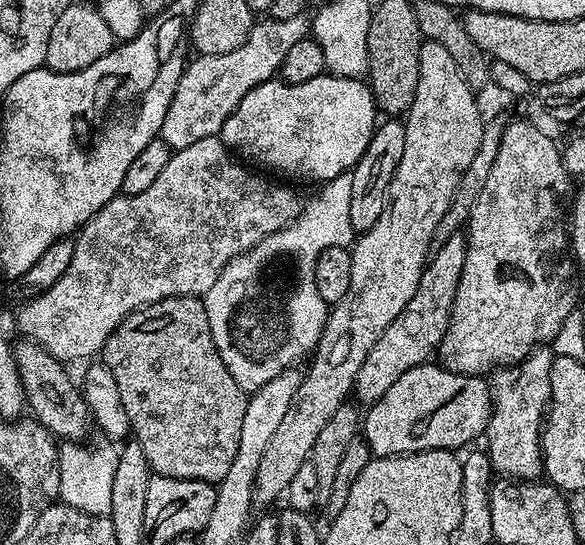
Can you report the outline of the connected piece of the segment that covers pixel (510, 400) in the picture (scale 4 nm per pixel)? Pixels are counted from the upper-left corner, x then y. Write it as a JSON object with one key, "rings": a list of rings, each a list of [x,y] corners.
{"rings":[[[551,345],[537,346],[515,366],[502,366],[490,378],[492,415],[488,420],[486,453],[492,469],[501,479],[530,482],[544,474],[544,453],[540,447],[542,415],[550,401]]]}

